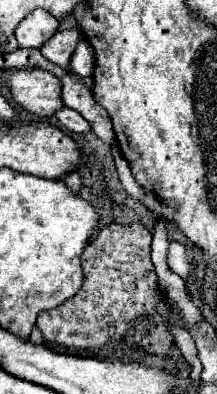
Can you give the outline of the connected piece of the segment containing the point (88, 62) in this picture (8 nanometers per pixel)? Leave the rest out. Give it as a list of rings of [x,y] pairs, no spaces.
[[[82,39],[72,55],[72,61],[70,61],[70,69],[78,75],[92,75],[94,73],[94,65],[96,65],[96,57],[94,57],[94,51],[92,51],[92,45],[86,43],[86,39]]]

